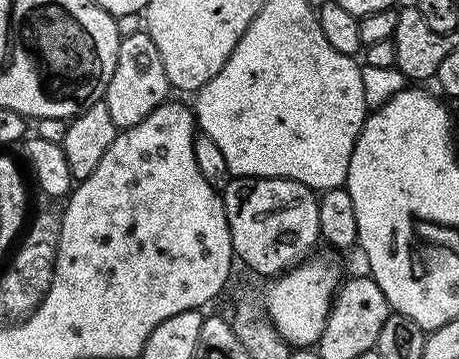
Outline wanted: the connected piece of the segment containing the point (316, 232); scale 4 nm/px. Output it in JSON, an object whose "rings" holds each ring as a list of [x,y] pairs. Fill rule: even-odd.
{"rings":[[[238,176],[232,179],[222,190],[226,222],[230,226],[232,254],[252,272],[260,276],[275,278],[281,272],[301,263],[313,251],[312,247],[321,243],[322,237],[318,226],[317,193],[302,182],[294,182],[290,178],[258,178],[257,176]]]}

